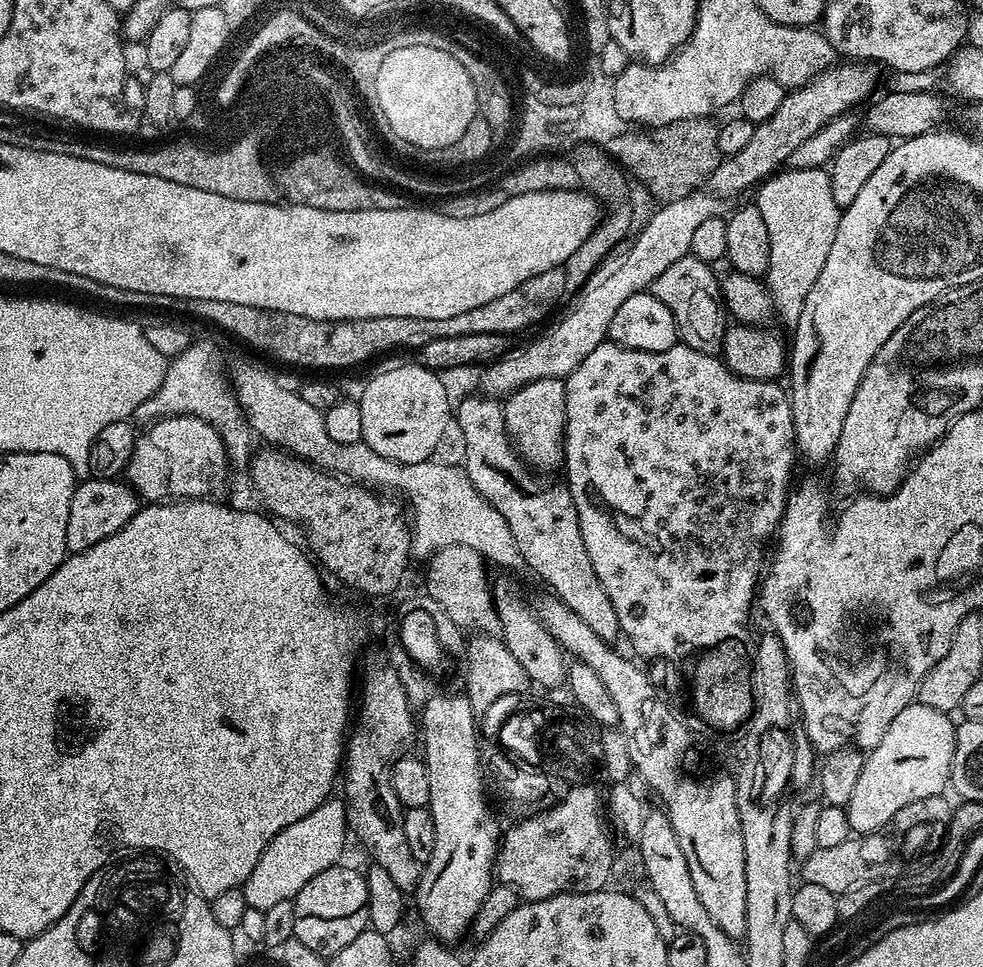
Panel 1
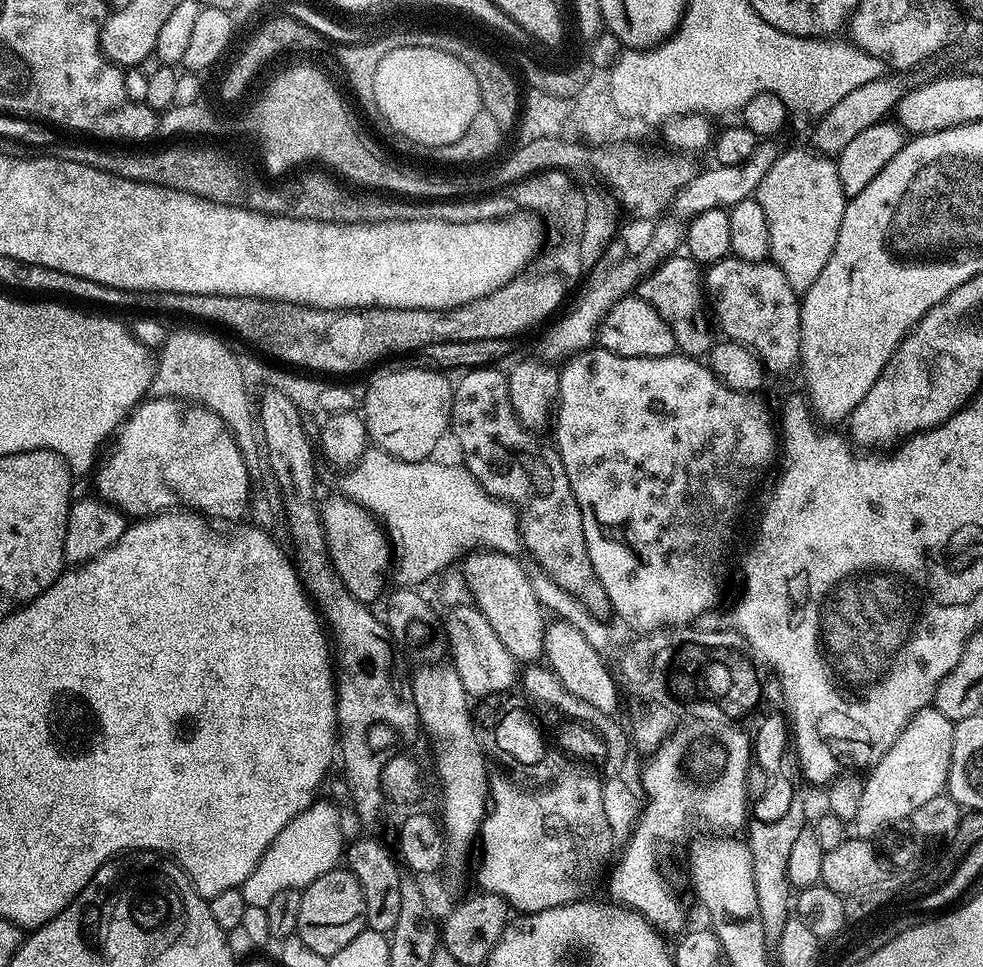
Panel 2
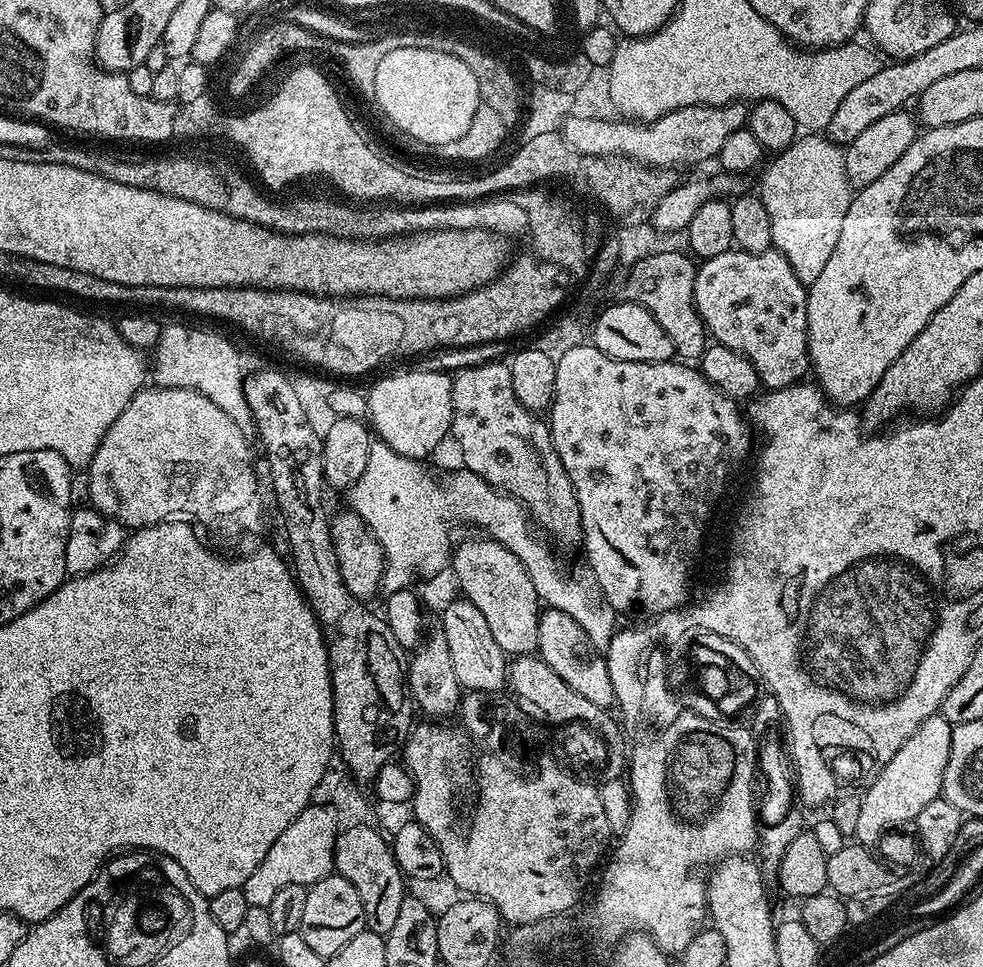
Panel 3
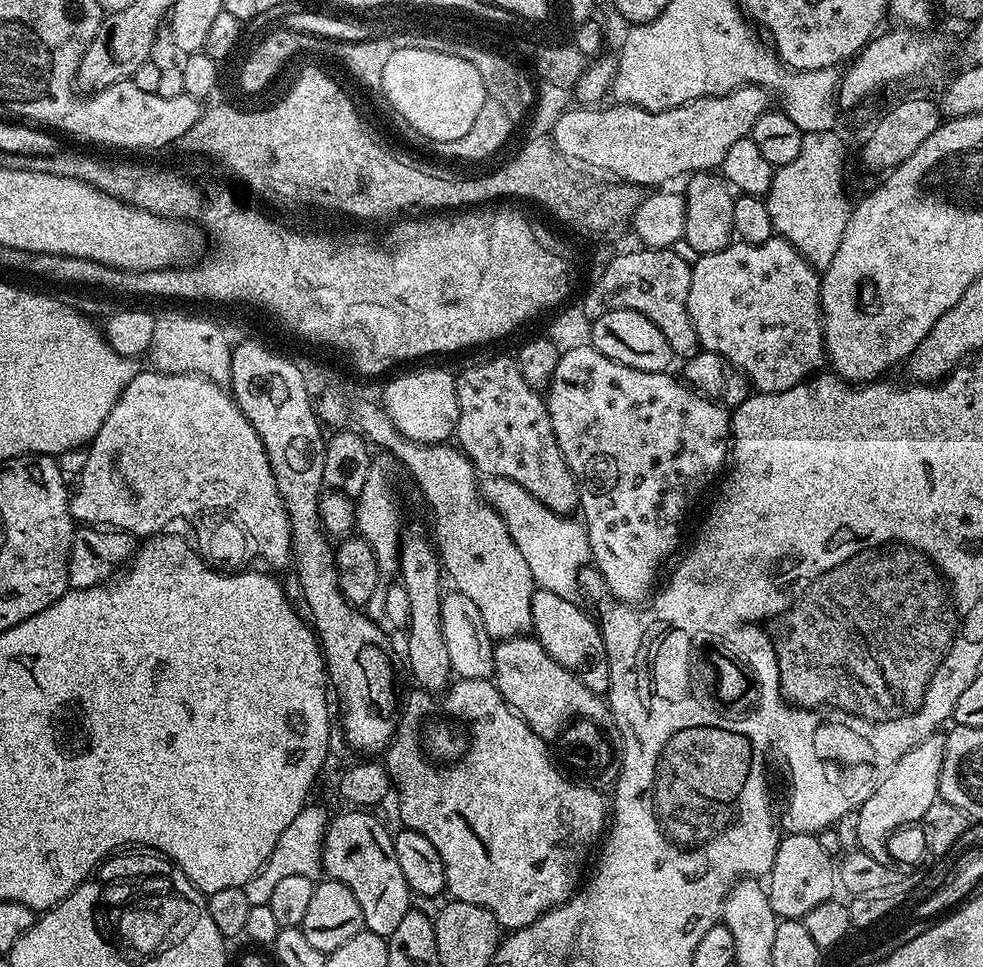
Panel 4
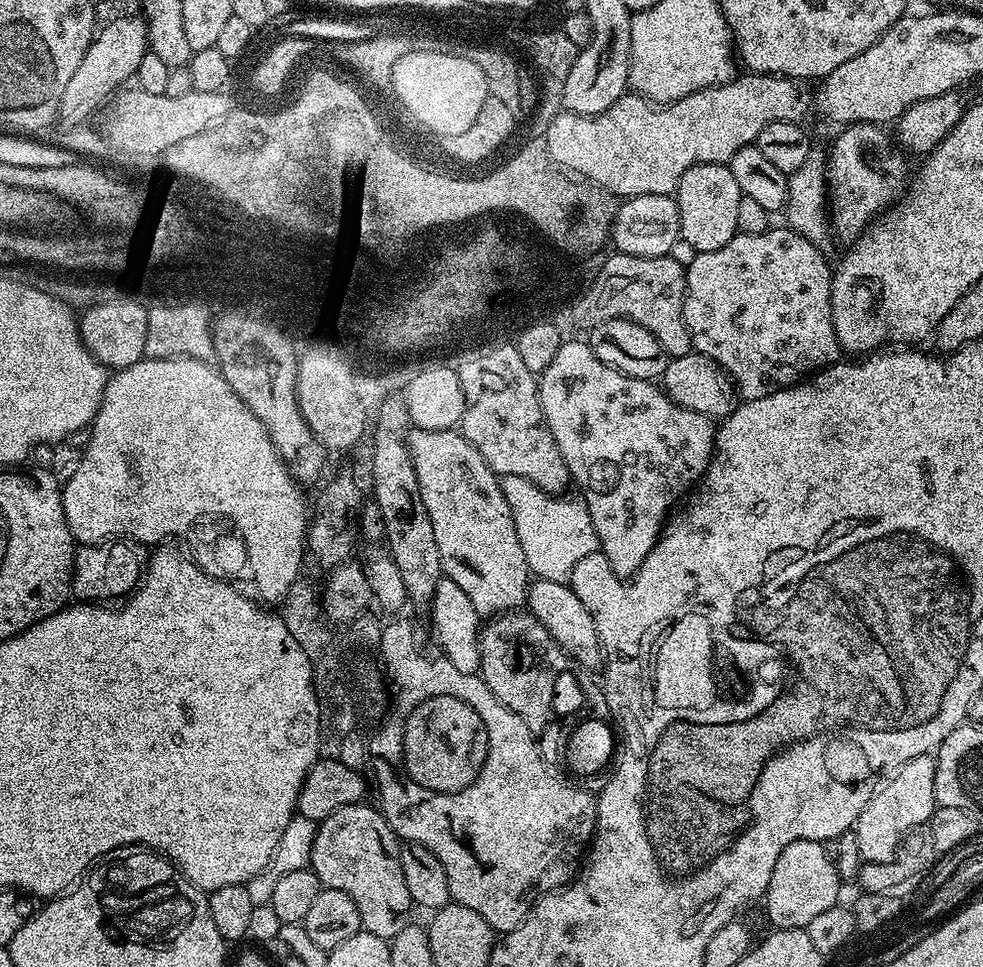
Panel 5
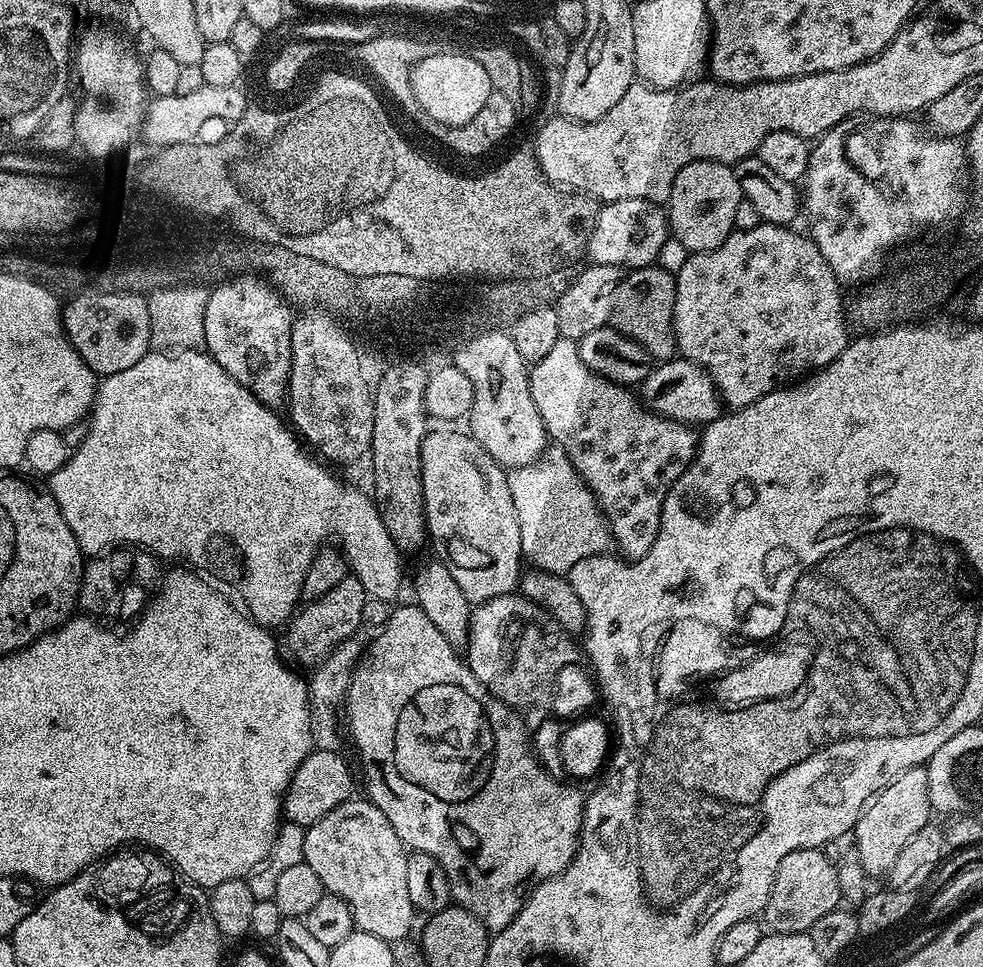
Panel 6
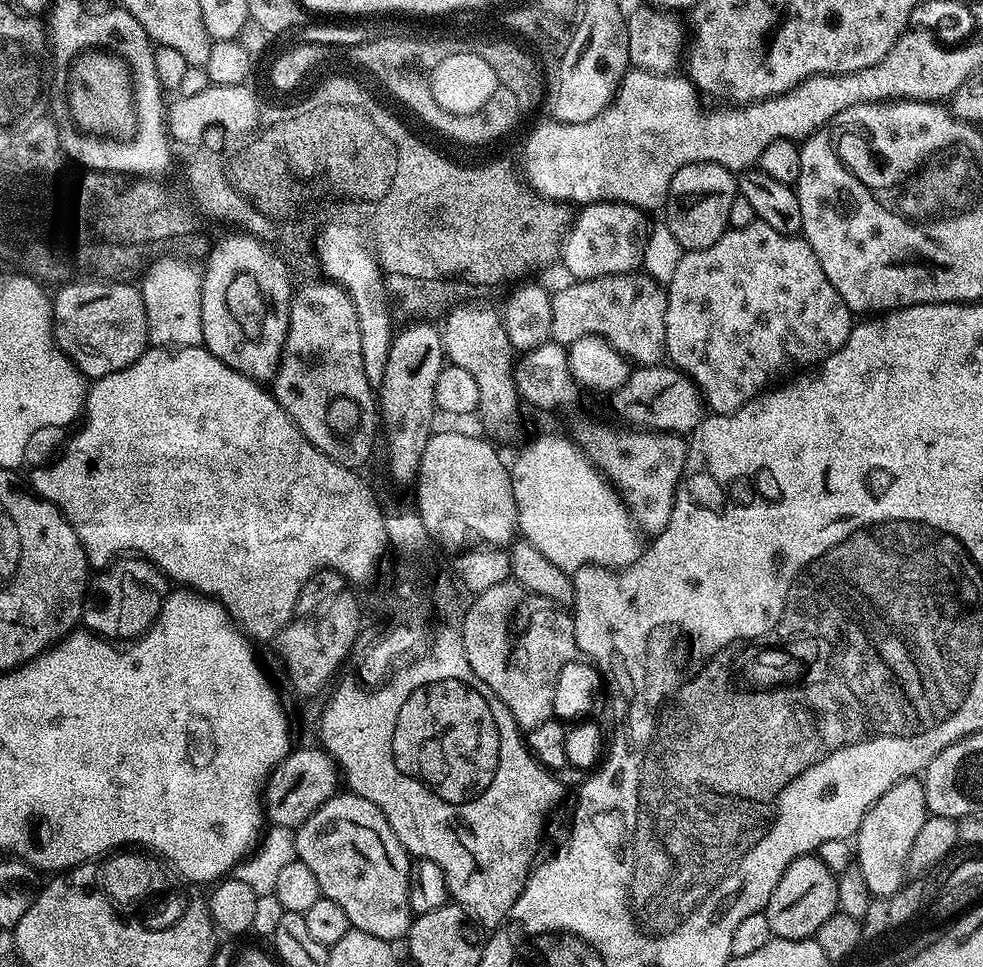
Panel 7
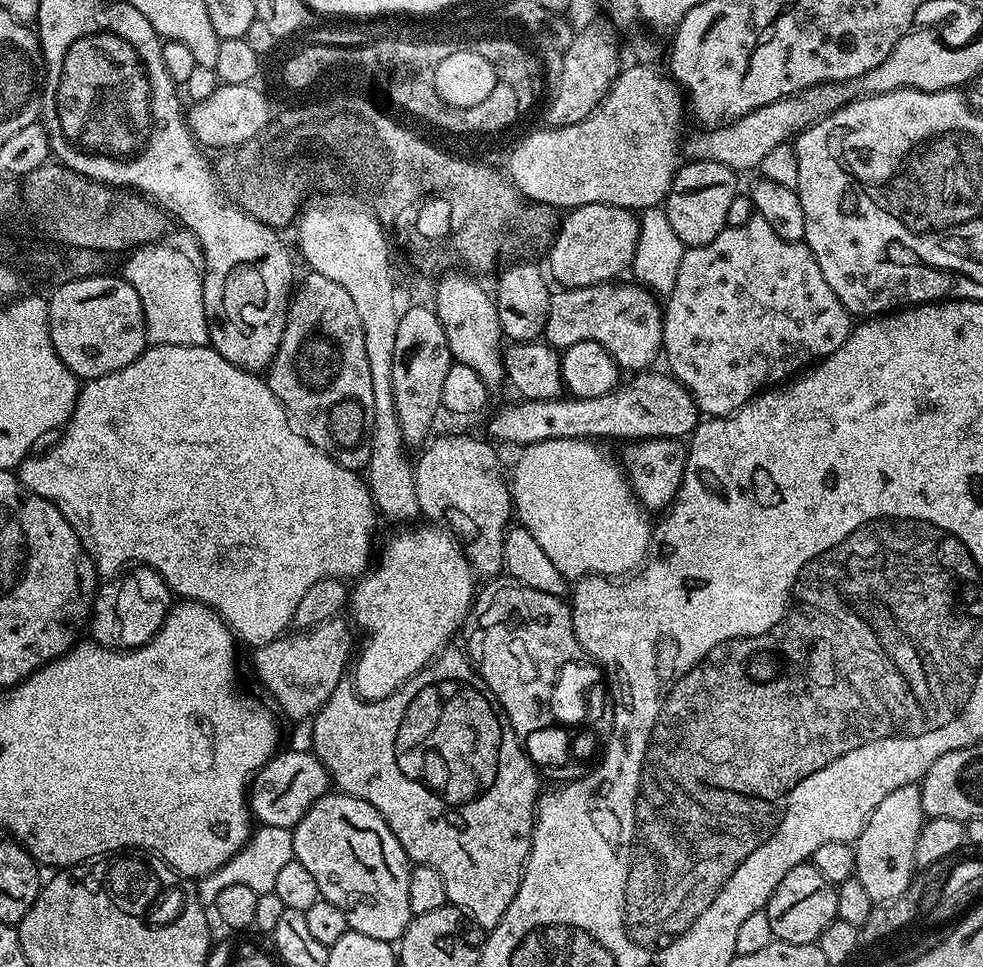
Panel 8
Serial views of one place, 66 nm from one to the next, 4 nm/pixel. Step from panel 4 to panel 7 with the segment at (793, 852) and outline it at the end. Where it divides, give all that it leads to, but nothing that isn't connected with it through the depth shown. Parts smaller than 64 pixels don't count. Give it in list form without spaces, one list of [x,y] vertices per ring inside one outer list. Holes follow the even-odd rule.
[[[817,855],[797,856],[783,872],[778,886],[770,894],[763,914],[778,940],[806,940],[815,937],[818,926],[838,910],[835,873]]]

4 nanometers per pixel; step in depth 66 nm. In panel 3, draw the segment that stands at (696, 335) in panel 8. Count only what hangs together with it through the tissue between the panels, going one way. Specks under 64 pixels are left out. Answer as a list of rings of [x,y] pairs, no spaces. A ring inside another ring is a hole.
[[[729,250],[703,261],[696,270],[694,302],[704,329],[715,343],[746,357],[754,366],[761,385],[768,390],[788,388],[803,381],[809,371],[807,301],[806,285],[795,276],[790,262],[775,250],[762,253]]]

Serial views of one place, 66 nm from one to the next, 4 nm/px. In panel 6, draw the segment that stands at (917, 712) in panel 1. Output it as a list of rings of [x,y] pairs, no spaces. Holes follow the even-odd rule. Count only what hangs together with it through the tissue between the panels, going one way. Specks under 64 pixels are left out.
[[[927,767],[911,768],[890,781],[861,812],[854,829],[854,847],[869,877],[883,877],[890,871],[903,847],[919,836],[923,828],[929,827],[931,816],[934,816],[934,809],[928,793]]]

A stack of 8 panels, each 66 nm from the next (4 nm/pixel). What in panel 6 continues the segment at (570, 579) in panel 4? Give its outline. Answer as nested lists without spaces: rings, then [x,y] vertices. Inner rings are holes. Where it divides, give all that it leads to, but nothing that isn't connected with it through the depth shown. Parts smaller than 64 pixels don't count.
[[[549,447],[533,464],[511,469],[508,481],[518,514],[518,530],[522,530],[523,559],[529,565],[567,574],[574,562],[609,551],[610,525],[563,448]]]

